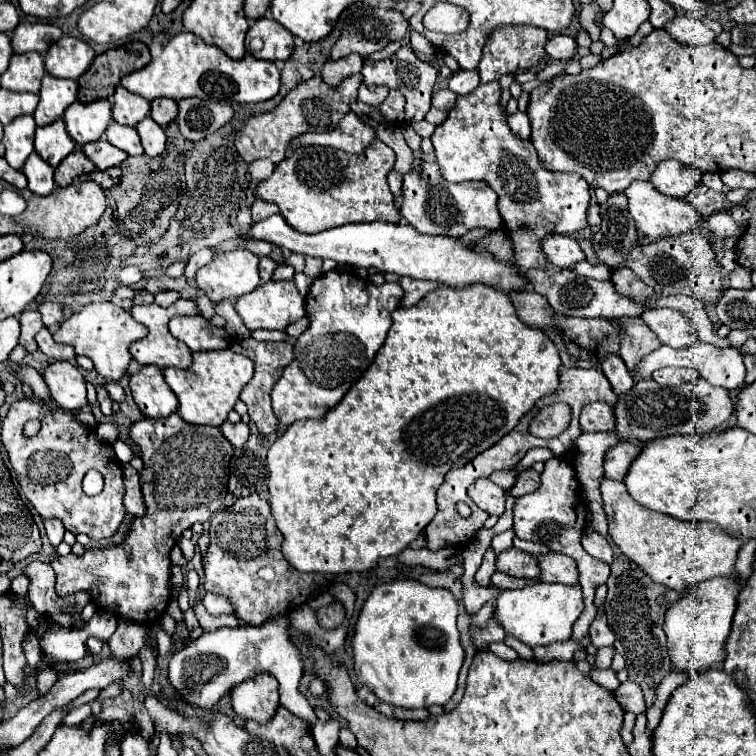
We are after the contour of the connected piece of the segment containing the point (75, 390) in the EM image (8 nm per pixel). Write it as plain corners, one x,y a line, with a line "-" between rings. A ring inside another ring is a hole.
53,362
43,372
45,384
53,400
65,410
79,410
87,404
85,378
81,368
71,362

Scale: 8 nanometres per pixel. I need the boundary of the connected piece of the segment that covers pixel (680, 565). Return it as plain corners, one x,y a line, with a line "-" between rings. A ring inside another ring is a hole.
601,478
601,494
603,508
609,518
609,536
627,558
651,574
651,580
677,592
687,592
709,578
733,574
737,552
743,542
729,536
721,526
715,526
713,522
691,524
661,512
651,512
629,496
623,482
615,482
611,478

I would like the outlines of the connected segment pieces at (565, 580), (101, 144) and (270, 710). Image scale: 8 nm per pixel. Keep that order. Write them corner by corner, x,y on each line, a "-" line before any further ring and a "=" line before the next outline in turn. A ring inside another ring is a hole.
553,550
545,554
533,554
537,566
541,568
541,582
561,582
561,584
577,584
577,566
565,554
555,554
=
107,140
89,142
89,144
83,146
83,152
95,162
95,166
99,170
107,170
107,168
113,168
113,166
119,166
127,158
127,154
123,150
115,148
=
259,674
231,688
231,706
239,718
259,724
273,718
279,706
279,684
271,674

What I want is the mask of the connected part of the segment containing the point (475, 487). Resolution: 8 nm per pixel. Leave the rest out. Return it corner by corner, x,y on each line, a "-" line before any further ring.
481,478
475,484
471,484
469,496
487,514
501,516
505,512
505,490
501,490
497,484
493,484
487,478

